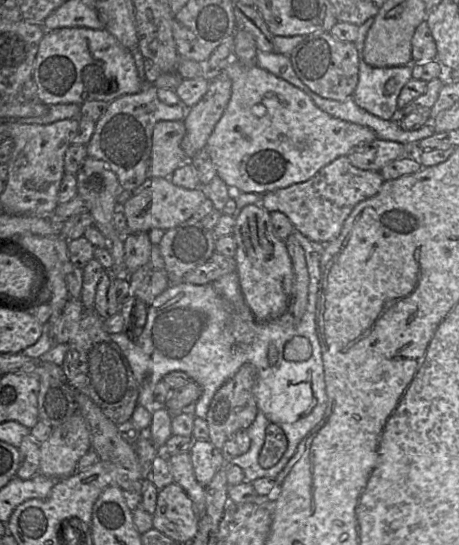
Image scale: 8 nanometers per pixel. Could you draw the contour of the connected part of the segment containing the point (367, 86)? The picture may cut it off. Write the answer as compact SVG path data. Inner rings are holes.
M371 17L359 25L354 41L359 56L359 76L352 98L360 108L384 120L390 120L398 109L397 99L401 89L412 78L412 65L372 67L365 62L364 42L373 23L374 17ZM390 78L396 81L396 87L392 94L385 94L385 85Z

